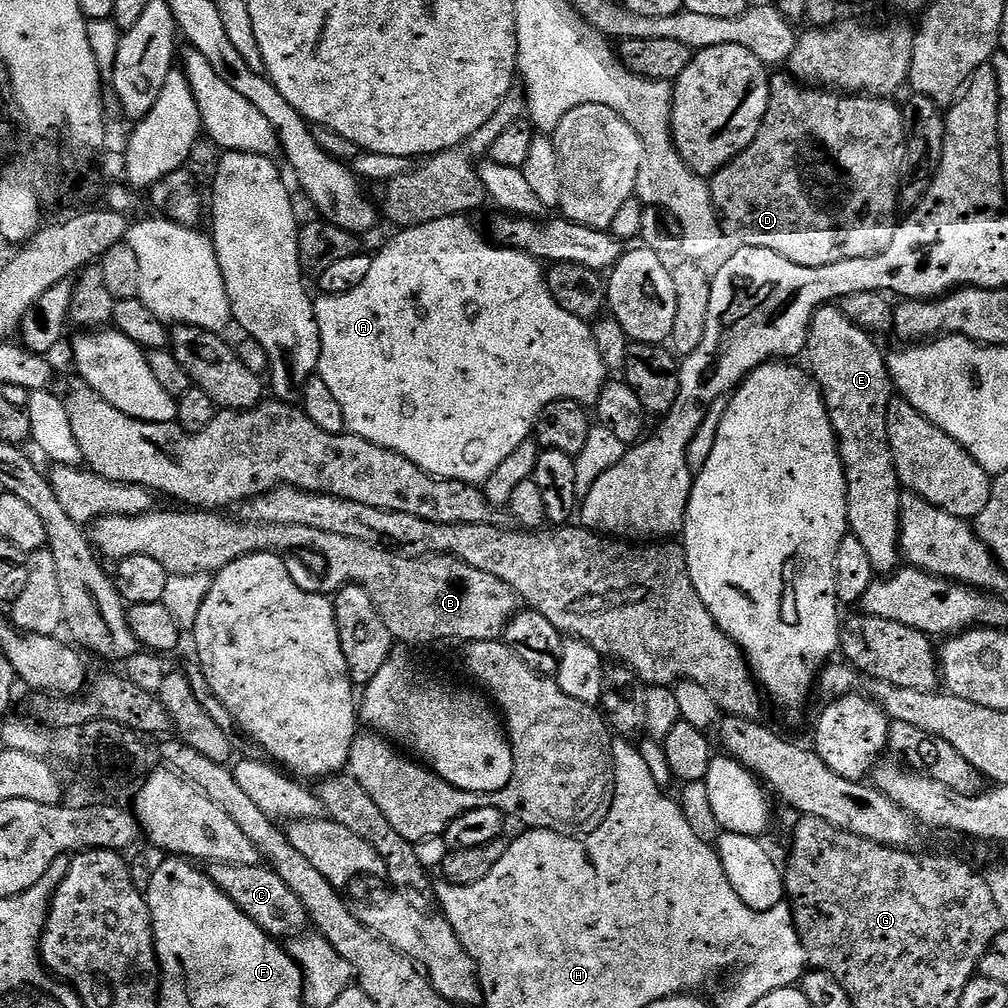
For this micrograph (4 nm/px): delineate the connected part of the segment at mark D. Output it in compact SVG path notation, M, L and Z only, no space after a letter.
M773 75L770 80L770 102L766 106L766 118L762 118L762 126L758 130L758 134L754 138L754 142L750 142L750 146L746 146L746 150L742 150L734 157L729 164L722 166L716 171L715 176L710 180L710 199L713 202L713 208L717 214L717 220L720 223L723 235L733 240L733 245L741 248L757 248L758 250L774 250L774 254L782 254L782 258L790 258L790 262L794 262L798 266L830 266L830 262L842 262L850 258L870 258L882 254L886 250L886 246L890 246L896 233L898 223L898 209L900 208L900 168L904 165L906 158L906 142L908 141L908 131L904 125L904 113L901 105L891 104L893 101L888 98L878 96L870 96L867 94L841 94L835 90L825 90L820 86L805 86L803 83L797 82L791 75L784 76Z

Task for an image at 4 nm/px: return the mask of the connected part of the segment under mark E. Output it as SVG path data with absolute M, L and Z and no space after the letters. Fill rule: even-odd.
M825 306L814 314L808 327L806 356L808 352L807 371L816 382L817 388L824 395L824 405L828 408L828 417L836 435L840 450L840 461L846 478L846 498L848 499L848 531L862 542L866 554L870 557L872 569L877 574L891 574L901 563L900 555L900 497L902 485L888 441L886 414L890 402L894 399L892 376L888 373L885 353L875 344L873 337L862 331L839 306Z

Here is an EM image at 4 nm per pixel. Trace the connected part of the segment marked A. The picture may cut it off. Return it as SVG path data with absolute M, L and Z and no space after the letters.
M464 214L447 216L429 224L419 224L416 228L406 228L397 231L395 233L397 236L380 253L375 253L372 256L370 274L366 274L364 281L358 286L354 286L354 290L350 290L346 294L338 294L337 296L320 294L315 297L314 303L316 306L316 321L320 331L320 366L318 374L322 378L322 382L326 382L328 389L334 393L334 399L337 400L338 406L342 406L342 418L346 418L347 431L353 436L360 436L366 442L374 442L386 450L394 450L398 454L402 454L402 458L414 462L414 466L418 466L423 472L429 472L432 476L438 476L442 480L461 480L467 484L480 486L483 485L485 480L490 478L490 474L494 474L494 470L498 470L498 466L502 466L502 462L506 462L506 458L510 458L510 453L515 448L522 446L522 442L533 435L538 414L542 414L542 410L546 410L546 406L550 406L550 402L555 400L577 400L577 402L585 406L595 405L596 399L600 397L600 392L604 389L606 383L606 369L602 362L602 354L592 337L591 327L585 321L574 318L574 314L566 314L566 310L562 310L562 306L558 306L558 302L554 302L554 298L548 289L546 272L542 267L541 261L534 259L527 252L519 252L516 248L502 248L499 244L486 238L486 236L484 240L483 234L468 220L471 219Z

